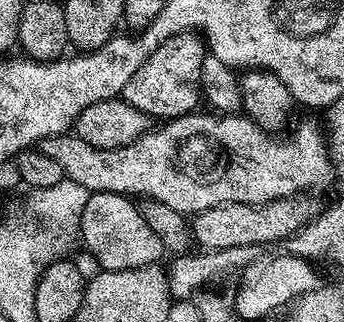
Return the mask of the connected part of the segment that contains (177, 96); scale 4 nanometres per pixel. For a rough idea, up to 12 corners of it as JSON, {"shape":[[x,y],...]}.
{"shape":[[175,34],[134,72],[124,101],[152,120],[202,102],[205,43]]}

